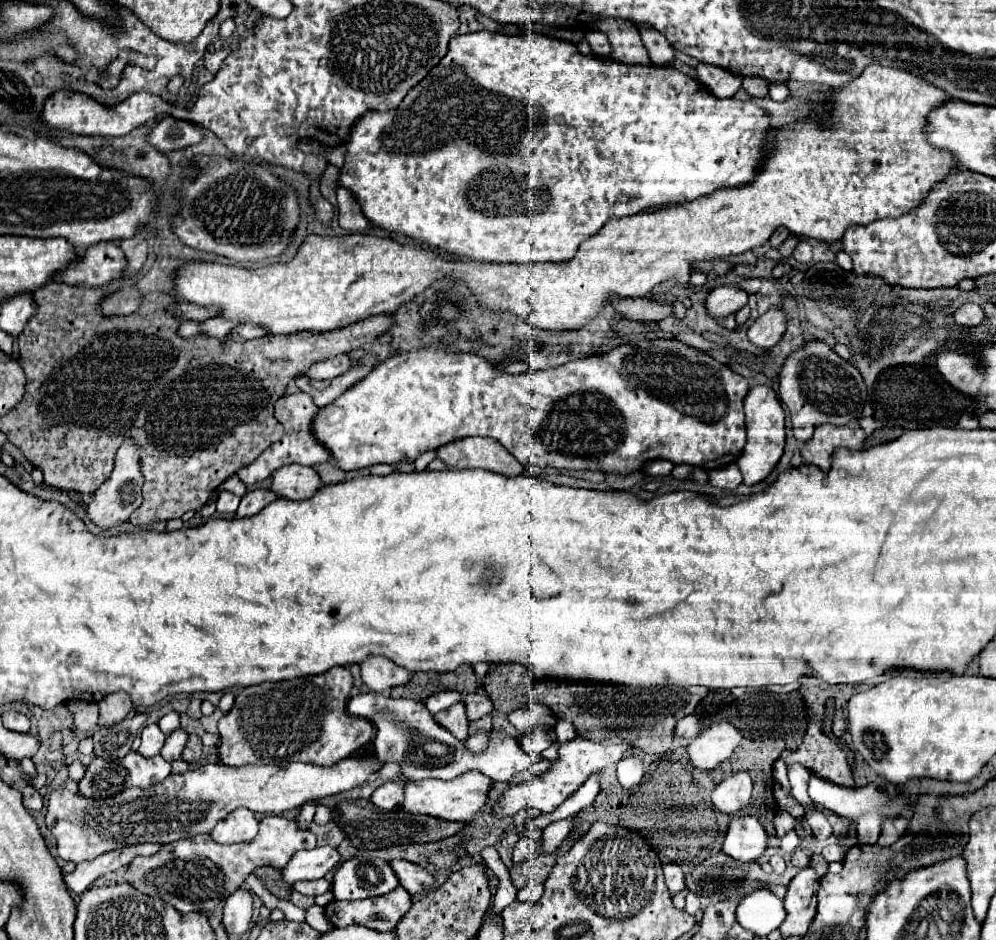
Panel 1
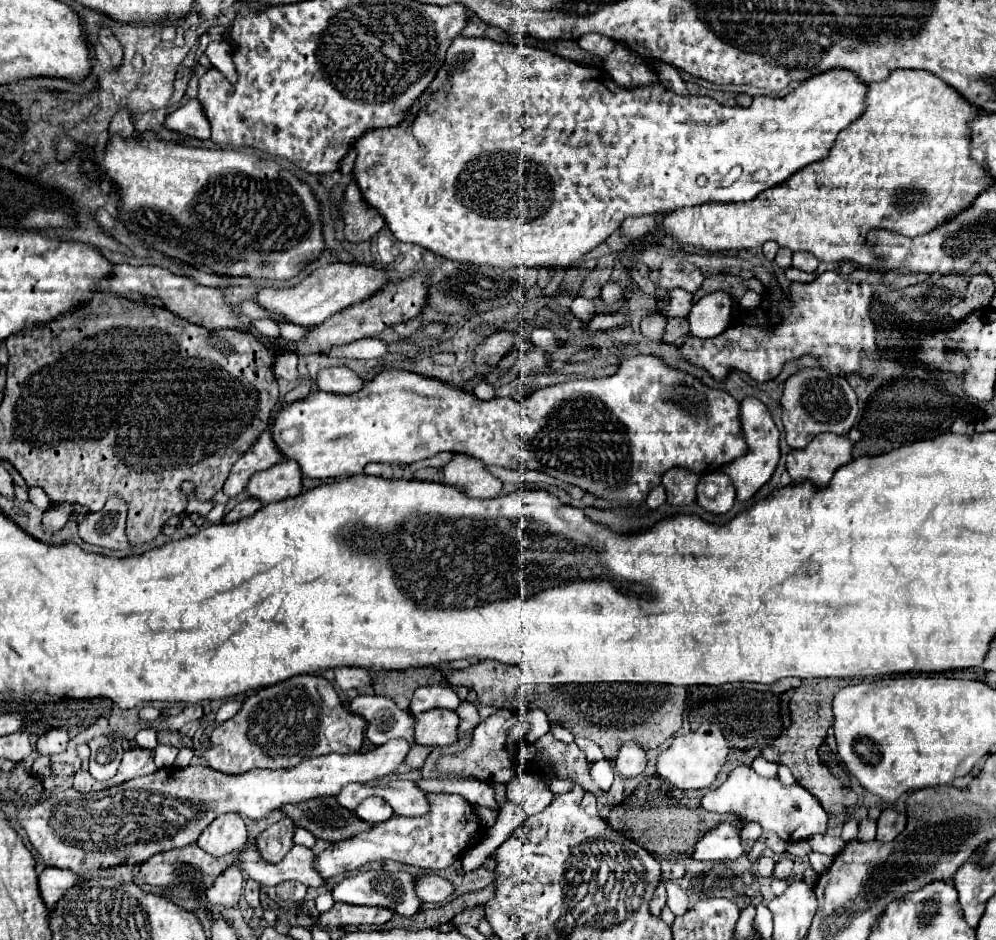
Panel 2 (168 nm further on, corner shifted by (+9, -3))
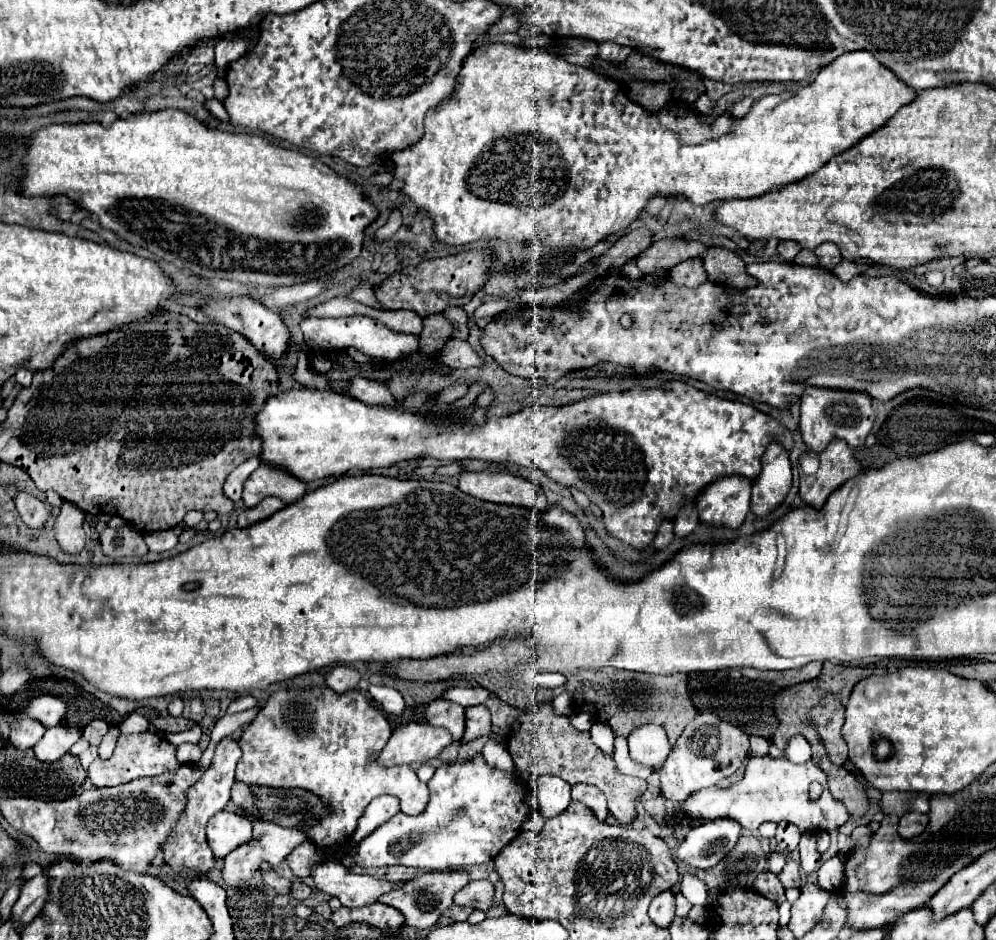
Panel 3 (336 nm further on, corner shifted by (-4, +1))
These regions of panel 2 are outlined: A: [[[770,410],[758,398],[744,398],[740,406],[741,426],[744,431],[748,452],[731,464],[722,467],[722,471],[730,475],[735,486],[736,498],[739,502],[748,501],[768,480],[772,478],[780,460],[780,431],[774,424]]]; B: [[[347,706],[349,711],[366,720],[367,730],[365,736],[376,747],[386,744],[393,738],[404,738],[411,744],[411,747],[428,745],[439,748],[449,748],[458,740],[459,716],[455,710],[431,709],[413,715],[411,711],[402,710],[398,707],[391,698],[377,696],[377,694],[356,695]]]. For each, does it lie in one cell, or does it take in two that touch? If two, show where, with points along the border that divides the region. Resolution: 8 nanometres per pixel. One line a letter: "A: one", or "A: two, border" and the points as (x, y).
A: one
B: two, border (415, 715), (413, 738), (417, 744)

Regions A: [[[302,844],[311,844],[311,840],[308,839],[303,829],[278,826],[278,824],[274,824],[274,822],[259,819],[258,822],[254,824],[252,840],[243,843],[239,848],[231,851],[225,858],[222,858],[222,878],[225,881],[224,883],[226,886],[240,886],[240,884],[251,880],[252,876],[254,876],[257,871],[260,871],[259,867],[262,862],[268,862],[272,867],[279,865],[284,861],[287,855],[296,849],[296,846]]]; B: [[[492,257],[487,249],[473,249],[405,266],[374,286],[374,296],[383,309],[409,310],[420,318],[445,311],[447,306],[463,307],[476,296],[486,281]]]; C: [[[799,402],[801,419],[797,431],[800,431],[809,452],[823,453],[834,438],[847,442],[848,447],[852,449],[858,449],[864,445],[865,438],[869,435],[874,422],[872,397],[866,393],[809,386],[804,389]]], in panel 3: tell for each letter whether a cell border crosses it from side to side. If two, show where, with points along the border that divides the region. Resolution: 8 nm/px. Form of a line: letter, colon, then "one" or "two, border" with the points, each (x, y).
A: one
B: one
C: one

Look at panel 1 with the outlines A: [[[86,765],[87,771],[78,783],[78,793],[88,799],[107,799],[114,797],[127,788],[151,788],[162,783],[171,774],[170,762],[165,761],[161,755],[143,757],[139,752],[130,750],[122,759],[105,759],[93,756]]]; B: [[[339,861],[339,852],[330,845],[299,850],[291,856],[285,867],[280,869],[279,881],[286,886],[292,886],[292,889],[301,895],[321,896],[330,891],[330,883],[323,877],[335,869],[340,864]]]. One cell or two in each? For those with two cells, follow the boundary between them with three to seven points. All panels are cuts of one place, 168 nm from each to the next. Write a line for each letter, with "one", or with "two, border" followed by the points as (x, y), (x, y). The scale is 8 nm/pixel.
A: one
B: two, border (322, 878), (298, 880), (291, 885)

